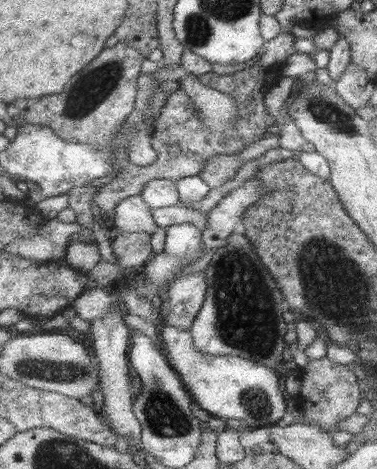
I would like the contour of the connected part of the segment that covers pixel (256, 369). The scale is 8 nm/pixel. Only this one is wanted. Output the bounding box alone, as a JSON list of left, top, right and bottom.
[160,324,290,428]

